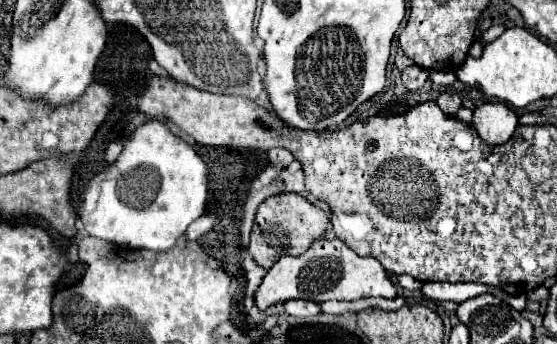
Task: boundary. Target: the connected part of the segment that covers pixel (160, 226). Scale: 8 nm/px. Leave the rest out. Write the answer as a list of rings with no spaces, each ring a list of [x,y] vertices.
[[[148,120],[124,140],[124,148],[118,160],[88,182],[78,208],[78,220],[82,220],[88,236],[112,242],[116,246],[168,250],[174,246],[178,236],[182,236],[186,228],[204,214],[206,198],[208,168],[204,160],[188,142],[174,136],[164,122]]]

